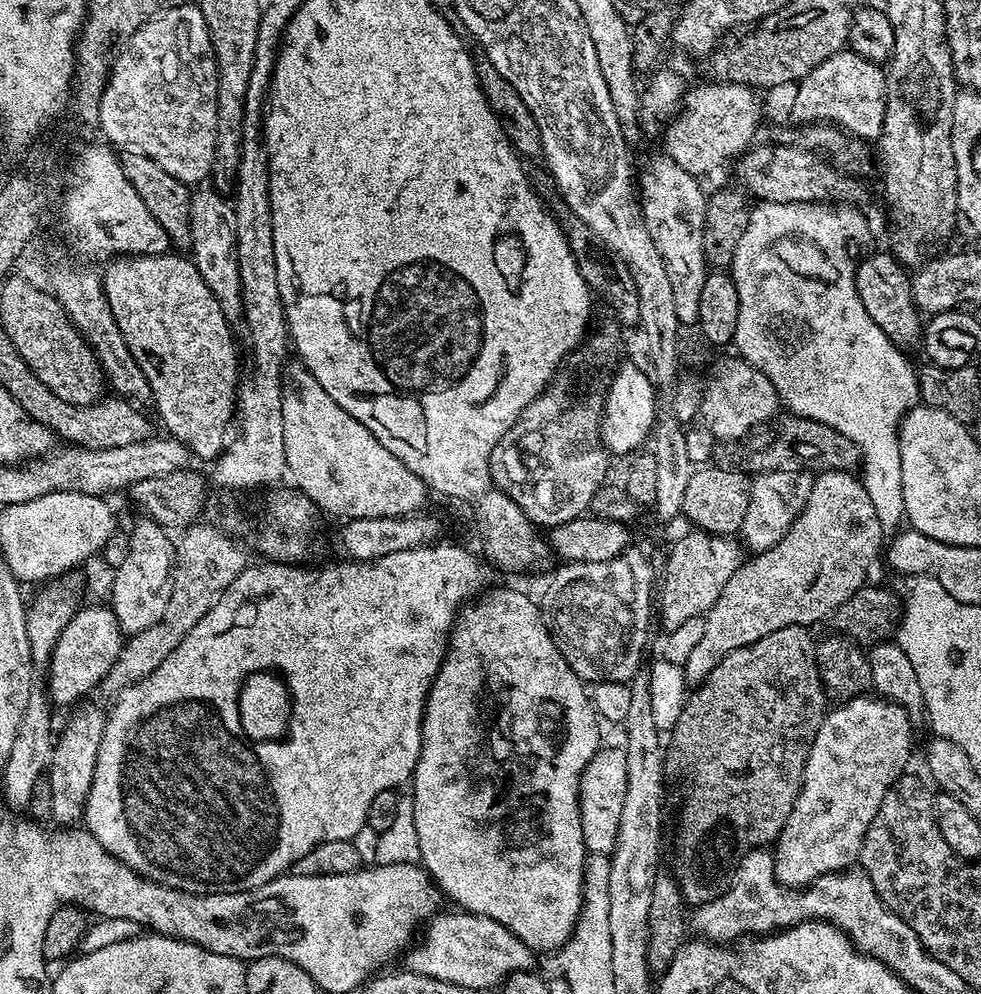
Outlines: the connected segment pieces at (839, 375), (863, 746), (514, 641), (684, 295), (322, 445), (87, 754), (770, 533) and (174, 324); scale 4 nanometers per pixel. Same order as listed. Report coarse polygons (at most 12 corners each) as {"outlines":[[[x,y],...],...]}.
{"outlines":[[[757,203],[733,345],[857,444],[899,524],[920,382],[858,298],[856,210]],[[876,694],[825,715],[774,844],[804,889],[859,859],[909,771],[914,720]],[[518,590],[423,704],[419,863],[533,953],[584,904],[585,682]],[[666,154],[638,178],[676,316],[698,322],[707,193]],[[298,360],[281,404],[291,481],[356,520],[425,509],[428,485]],[[105,713],[59,733],[46,777],[53,821],[72,826],[94,782]],[[788,467],[752,480],[739,531],[749,553],[794,526],[813,473]],[[184,254],[109,259],[104,296],[195,459],[237,415],[233,325]]]}

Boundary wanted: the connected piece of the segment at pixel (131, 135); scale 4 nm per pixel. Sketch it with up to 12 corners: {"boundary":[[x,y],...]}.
{"boundary":[[202,10],[147,20],[116,56],[99,131],[196,186],[218,74]]}

